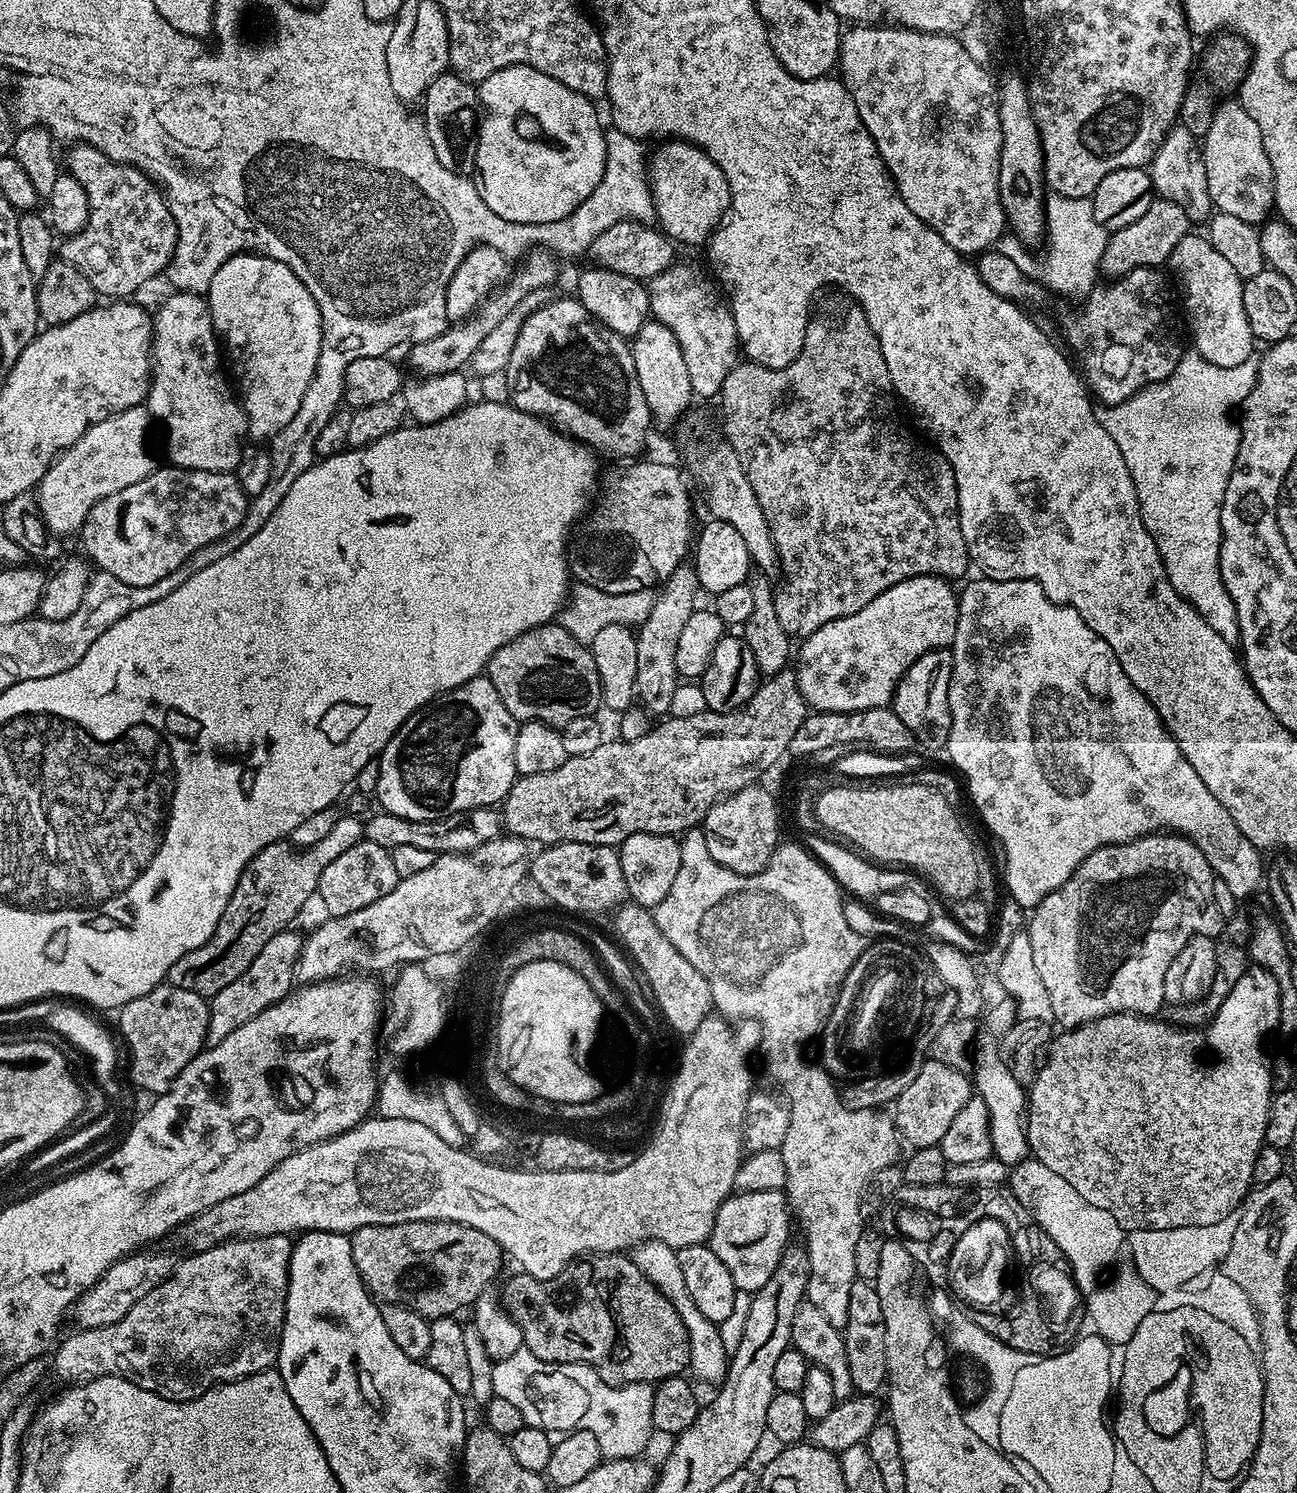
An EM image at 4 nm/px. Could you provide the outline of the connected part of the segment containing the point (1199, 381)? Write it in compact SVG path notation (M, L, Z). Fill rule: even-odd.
M1188 350L1181 355L1178 366L1174 366L1174 370L1165 380L1157 384L1148 384L1141 392L1135 392L1126 402L1101 407L1098 412L1106 434L1110 434L1110 438L1114 438L1118 450L1122 450L1122 458L1126 458L1126 466L1134 478L1134 486L1138 494L1140 517L1150 534L1150 538L1154 538L1154 542L1158 546L1158 554L1164 560L1164 569L1170 578L1170 586L1174 586L1174 590L1178 590L1180 597L1186 602L1190 602L1190 606L1194 606L1194 610L1198 610L1198 614L1202 614L1202 618L1206 618L1206 622L1213 628L1214 634L1222 634L1222 638L1226 638L1226 642L1233 646L1240 643L1240 627L1238 626L1236 607L1222 582L1222 574L1220 573L1220 543L1222 542L1220 519L1222 518L1222 502L1226 498L1226 486L1230 482L1230 474L1234 470L1240 449L1240 425L1234 416L1232 420L1232 407L1235 404L1236 407L1243 405L1244 400L1250 394L1256 381L1257 367L1255 359L1242 362L1242 366L1230 366L1229 368L1214 366L1210 362L1206 362L1206 358L1202 358L1196 351Z

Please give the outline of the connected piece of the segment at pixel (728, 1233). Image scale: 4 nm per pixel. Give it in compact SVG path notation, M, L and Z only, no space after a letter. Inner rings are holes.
M762 1190L761 1192L739 1192L728 1196L722 1202L718 1214L714 1218L714 1230L707 1238L708 1247L718 1254L718 1259L726 1270L730 1270L730 1278L734 1278L737 1289L749 1294L762 1290L766 1282L770 1282L770 1274L778 1266L785 1248L789 1247L788 1216L790 1220L790 1205L783 1191Z

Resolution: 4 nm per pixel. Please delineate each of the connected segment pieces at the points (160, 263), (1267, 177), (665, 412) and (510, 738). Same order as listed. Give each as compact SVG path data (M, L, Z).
M73 143L68 152L67 175L78 178L82 186L86 186L86 198L90 198L90 218L86 226L78 234L67 237L59 245L59 259L70 262L82 274L90 286L104 298L132 298L143 284L148 284L156 275L163 273L168 267L170 258L178 242L178 226L168 209L168 201L164 199L161 185L139 168L130 164L120 164L112 160L102 150L89 144Z
M1228 99L1232 100L1225 104L1224 101L1217 103L1214 122L1210 122L1210 130L1202 137L1206 185L1216 212L1234 214L1234 218L1242 218L1242 222L1260 226L1273 215L1276 207L1270 158L1266 154L1258 122L1246 114L1239 99Z
M653 318L641 326L638 334L631 337L630 343L634 354L634 370L638 374L638 386L642 386L642 394L646 394L646 406L652 415L652 423L657 429L672 428L694 400L682 347L674 334Z
M481 674L454 690L444 692L402 722L378 757L380 773L374 796L380 799L379 807L383 811L411 820L442 820L471 808L491 808L503 801L504 795L518 778L514 766L514 738L518 720L504 705L495 682L486 677Z

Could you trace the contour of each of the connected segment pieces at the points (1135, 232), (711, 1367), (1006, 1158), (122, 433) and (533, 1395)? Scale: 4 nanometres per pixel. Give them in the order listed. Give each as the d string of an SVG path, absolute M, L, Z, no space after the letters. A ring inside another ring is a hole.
M1153 199L1150 210L1138 218L1138 222L1130 222L1130 226L1122 226L1111 233L1106 242L1105 253L1102 254L1099 271L1108 278L1127 276L1136 268L1156 268L1167 265L1172 256L1174 246L1189 235L1190 221L1181 208L1170 200Z
M645 1240L631 1251L631 1260L635 1262L646 1279L655 1286L662 1295L671 1302L674 1310L677 1310L679 1318L686 1326L687 1337L690 1340L689 1371L700 1380L706 1382L721 1383L728 1371L729 1355L722 1342L719 1325L710 1322L708 1318L698 1309L694 1298L687 1289L683 1279L682 1266L677 1249L666 1246L664 1242L657 1240Z
M988 1024L988 1028L977 1027L974 1041L974 1092L982 1098L982 1102L986 1102L991 1122L993 1157L1013 1168L1031 1155L1027 1131L1023 1128L1026 1088L1018 1082L1018 1078L1014 1078L1008 1064L1000 1064L1000 1056L996 1056L996 1044L992 1044L992 1040L996 1040L996 1028L992 1028L992 1024Z
M147 407L122 410L89 426L78 442L57 456L38 485L40 517L49 532L61 538L67 538L71 532L79 533L98 501L118 490L126 490L126 486L134 486L134 482L142 482L142 478L156 471L158 461L148 449L148 424Z
M526 1347L514 1350L514 1354L510 1354L510 1358L502 1358L495 1361L492 1366L492 1377L494 1378L494 1390L498 1398L507 1398L520 1413L524 1419L525 1425L530 1428L540 1428L543 1432L549 1434L567 1434L570 1432L577 1432L579 1428L582 1430L590 1430L590 1434L594 1434L594 1438L598 1438L598 1446L600 1447L600 1455L604 1458L611 1458L613 1460L623 1460L625 1458L636 1458L641 1455L640 1452L648 1444L648 1439L654 1436L654 1429L652 1425L652 1411L654 1410L654 1388L651 1384L607 1384L602 1382L602 1378L594 1371L589 1364L551 1364L542 1358L538 1358L534 1354L530 1354L530 1350Z

